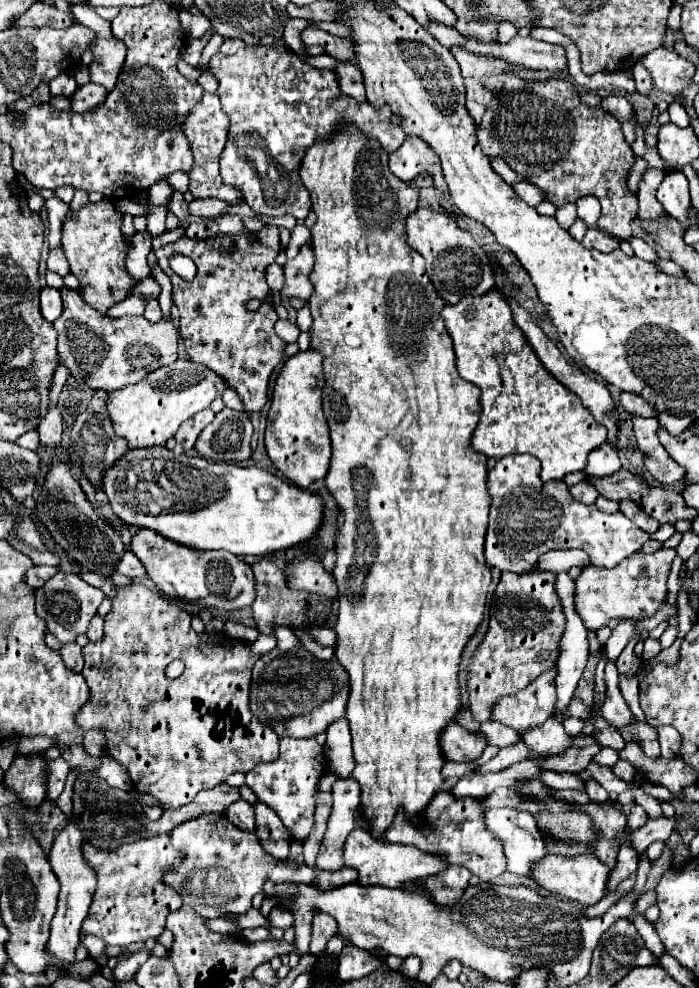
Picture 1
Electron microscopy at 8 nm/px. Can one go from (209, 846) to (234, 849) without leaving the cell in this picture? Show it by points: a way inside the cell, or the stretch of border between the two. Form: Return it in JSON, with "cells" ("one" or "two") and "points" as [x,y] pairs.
{"cells":"one","points":[[222,848]]}

